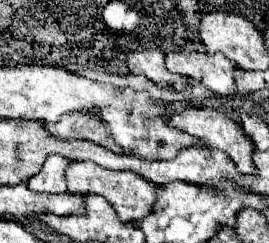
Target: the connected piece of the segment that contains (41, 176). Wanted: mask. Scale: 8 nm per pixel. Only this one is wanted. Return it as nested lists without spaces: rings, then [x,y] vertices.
[[[49,155],[37,175],[27,181],[31,191],[45,191],[45,193],[67,193],[65,185],[65,169],[71,161],[63,159],[61,155]]]

